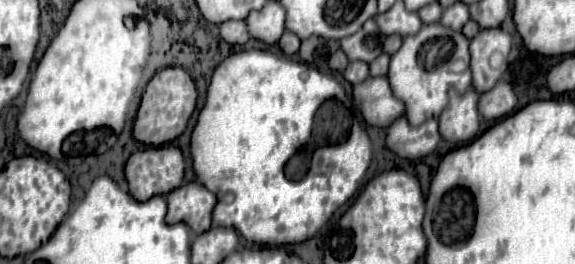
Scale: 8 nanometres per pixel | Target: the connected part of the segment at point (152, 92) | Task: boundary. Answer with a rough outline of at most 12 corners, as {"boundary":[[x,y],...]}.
{"boundary":[[166,67],[142,95],[134,137],[172,143],[196,109],[194,81]]}

